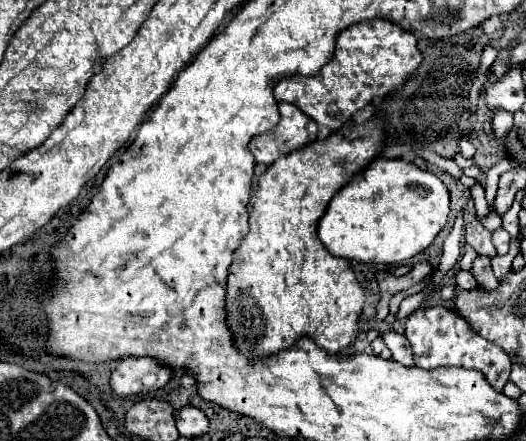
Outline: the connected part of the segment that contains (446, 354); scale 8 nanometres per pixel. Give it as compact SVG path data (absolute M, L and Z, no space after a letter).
M434 305L434 307L420 307L418 311L414 311L412 315L406 317L406 323L404 323L404 335L406 339L410 341L412 349L414 349L414 361L418 367L422 369L438 369L438 367L462 367L462 369L480 369L486 377L488 377L488 383L494 385L496 391L502 391L504 383L508 381L510 377L510 359L506 355L506 351L502 351L502 347L486 341L484 337L480 337L472 327L470 323L460 317L454 309L446 309L442 305Z

